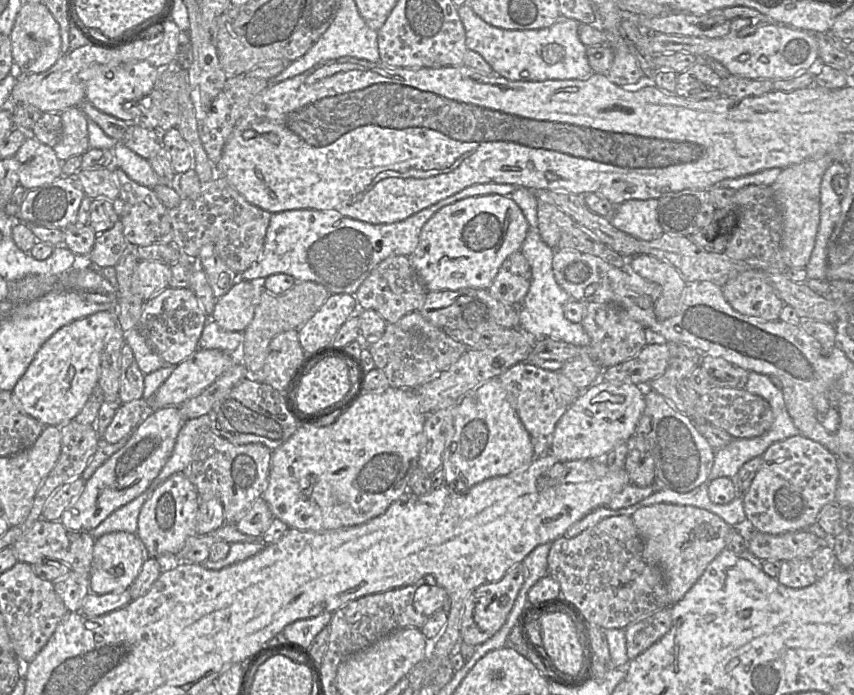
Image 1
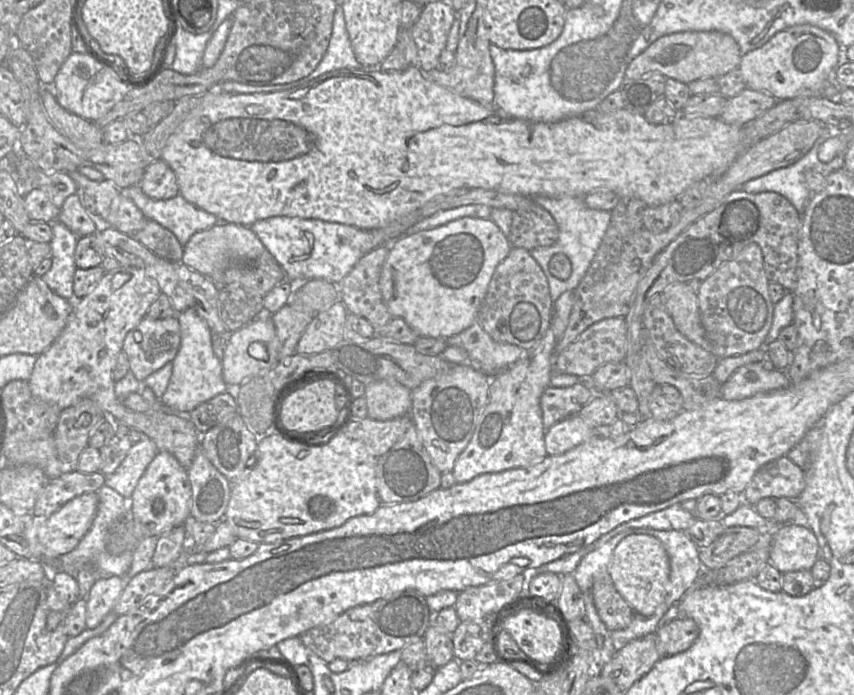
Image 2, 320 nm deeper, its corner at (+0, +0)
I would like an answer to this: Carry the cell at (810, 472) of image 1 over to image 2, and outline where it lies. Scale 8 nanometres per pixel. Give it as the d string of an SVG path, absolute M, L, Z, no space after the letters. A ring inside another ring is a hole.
M786 456L774 459L761 466L742 493L742 501L754 506L763 498L787 498L795 501L805 488L805 472Z

